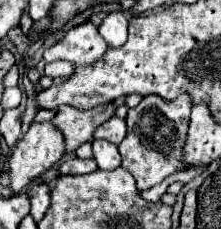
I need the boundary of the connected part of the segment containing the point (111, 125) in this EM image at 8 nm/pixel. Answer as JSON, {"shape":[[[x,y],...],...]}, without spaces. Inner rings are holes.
{"shape":[[[111,117],[109,121],[105,121],[103,125],[97,127],[97,131],[95,131],[93,137],[95,139],[105,139],[109,143],[119,145],[123,141],[123,137],[125,137],[125,119]]]}

